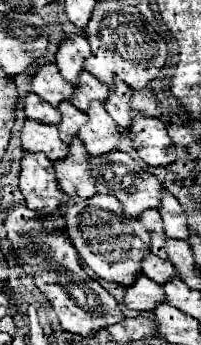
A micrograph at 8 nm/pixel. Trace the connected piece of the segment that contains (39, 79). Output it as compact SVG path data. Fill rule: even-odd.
M45 62L31 76L31 90L41 96L51 106L57 106L63 100L71 100L73 84L67 82L53 62Z

